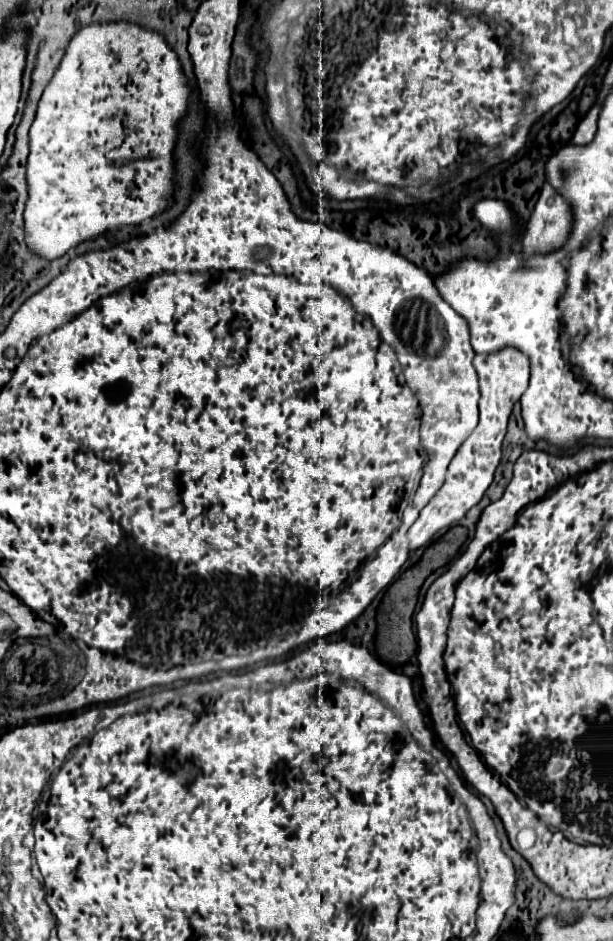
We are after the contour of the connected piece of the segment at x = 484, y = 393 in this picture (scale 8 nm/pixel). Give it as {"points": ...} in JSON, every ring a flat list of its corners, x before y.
{"points":[[503,348,495,354,477,354,473,366,479,376,479,424,473,434,461,444,453,456,447,472,447,480,441,490,431,498,431,502,421,510,415,524,409,528,409,552,431,544,441,532,459,522,467,510,471,510,483,498,485,490,493,482,493,472,501,460,501,442,507,432,507,420,511,416,513,404,521,398,529,382,529,360,517,348]]}

